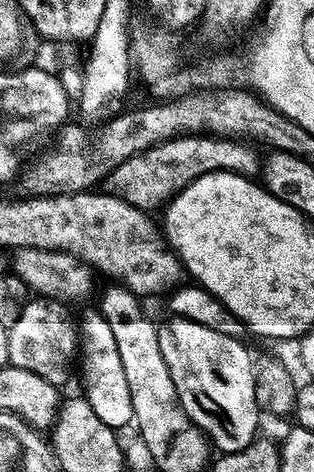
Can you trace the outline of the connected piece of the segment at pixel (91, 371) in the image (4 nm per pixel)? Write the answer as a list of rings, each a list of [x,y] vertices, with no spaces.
[[[98,307],[87,309],[79,316],[79,352],[83,358],[83,378],[85,380],[85,399],[99,420],[108,428],[121,428],[134,423],[134,406],[131,404],[130,387],[127,384],[126,367],[123,366],[121,348],[115,341],[111,324],[107,322]]]

